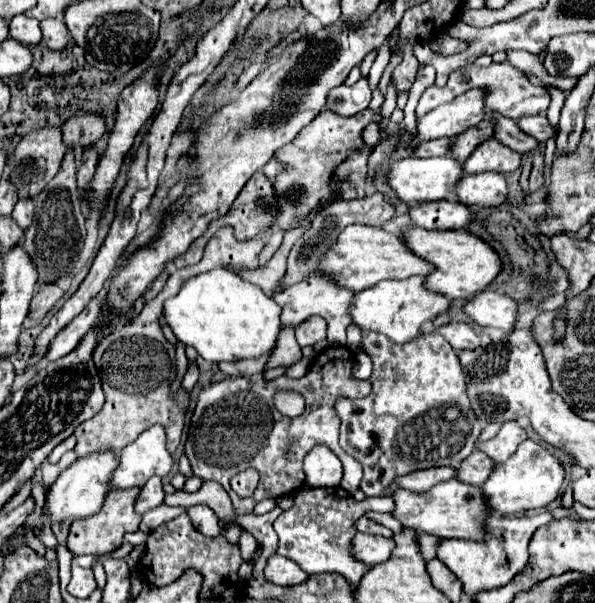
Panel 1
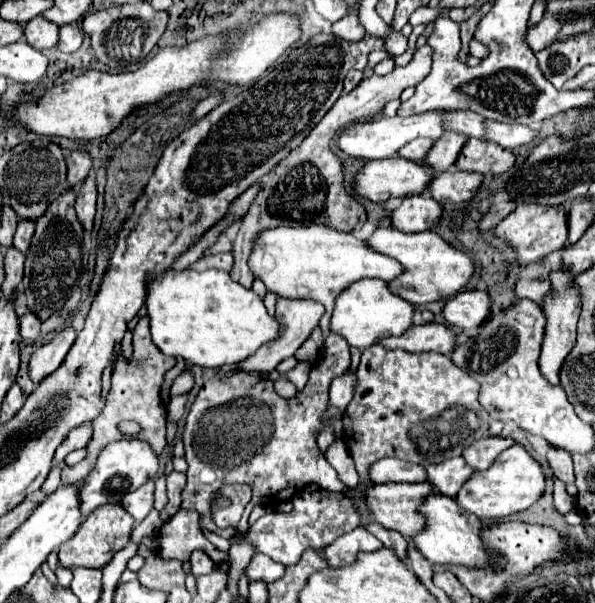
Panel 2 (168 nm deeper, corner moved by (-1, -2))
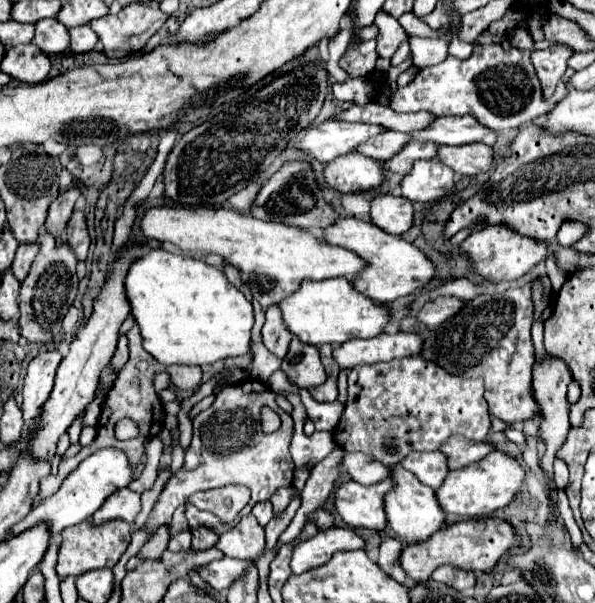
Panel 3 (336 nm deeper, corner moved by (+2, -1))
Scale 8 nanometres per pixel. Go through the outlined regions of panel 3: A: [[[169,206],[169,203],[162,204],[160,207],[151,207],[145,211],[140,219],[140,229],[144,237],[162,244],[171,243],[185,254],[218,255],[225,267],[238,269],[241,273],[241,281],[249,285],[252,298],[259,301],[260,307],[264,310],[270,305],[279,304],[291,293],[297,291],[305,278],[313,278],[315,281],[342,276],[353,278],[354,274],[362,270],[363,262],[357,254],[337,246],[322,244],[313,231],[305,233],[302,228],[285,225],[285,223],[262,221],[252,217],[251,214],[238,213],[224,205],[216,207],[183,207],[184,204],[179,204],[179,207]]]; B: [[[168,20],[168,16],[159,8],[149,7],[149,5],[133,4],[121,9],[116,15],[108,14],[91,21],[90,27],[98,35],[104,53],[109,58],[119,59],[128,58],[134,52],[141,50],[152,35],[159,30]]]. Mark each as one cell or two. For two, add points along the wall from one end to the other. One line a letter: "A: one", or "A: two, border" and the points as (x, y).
A: one
B: one

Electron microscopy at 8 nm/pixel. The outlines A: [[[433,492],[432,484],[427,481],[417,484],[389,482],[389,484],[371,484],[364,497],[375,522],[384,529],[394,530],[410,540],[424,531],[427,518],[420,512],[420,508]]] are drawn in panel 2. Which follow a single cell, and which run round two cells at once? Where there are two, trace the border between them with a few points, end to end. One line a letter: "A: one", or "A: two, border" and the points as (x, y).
A: one

